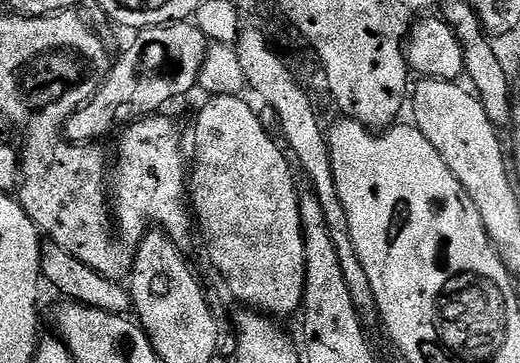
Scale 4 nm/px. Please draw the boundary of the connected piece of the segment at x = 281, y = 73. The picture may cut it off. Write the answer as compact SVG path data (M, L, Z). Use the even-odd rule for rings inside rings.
M243 26L238 34L236 50L240 57L240 66L246 74L246 87L254 90L263 100L265 106L271 107L278 114L278 125L286 138L285 146L298 158L297 166L314 182L312 193L320 201L320 209L324 209L324 217L328 221L328 229L332 233L332 241L336 245L336 257L340 257L340 269L344 269L344 285L348 285L348 293L352 293L352 301L362 316L363 324L371 325L379 322L376 297L372 293L372 285L368 281L368 273L364 273L364 265L360 265L360 257L356 257L356 245L348 229L348 213L344 213L344 201L340 201L340 193L336 193L336 177L332 173L332 157L330 156L330 140L327 132L322 131L322 123L314 112L314 103L310 95L298 84L290 67L274 52L270 39L258 27Z

